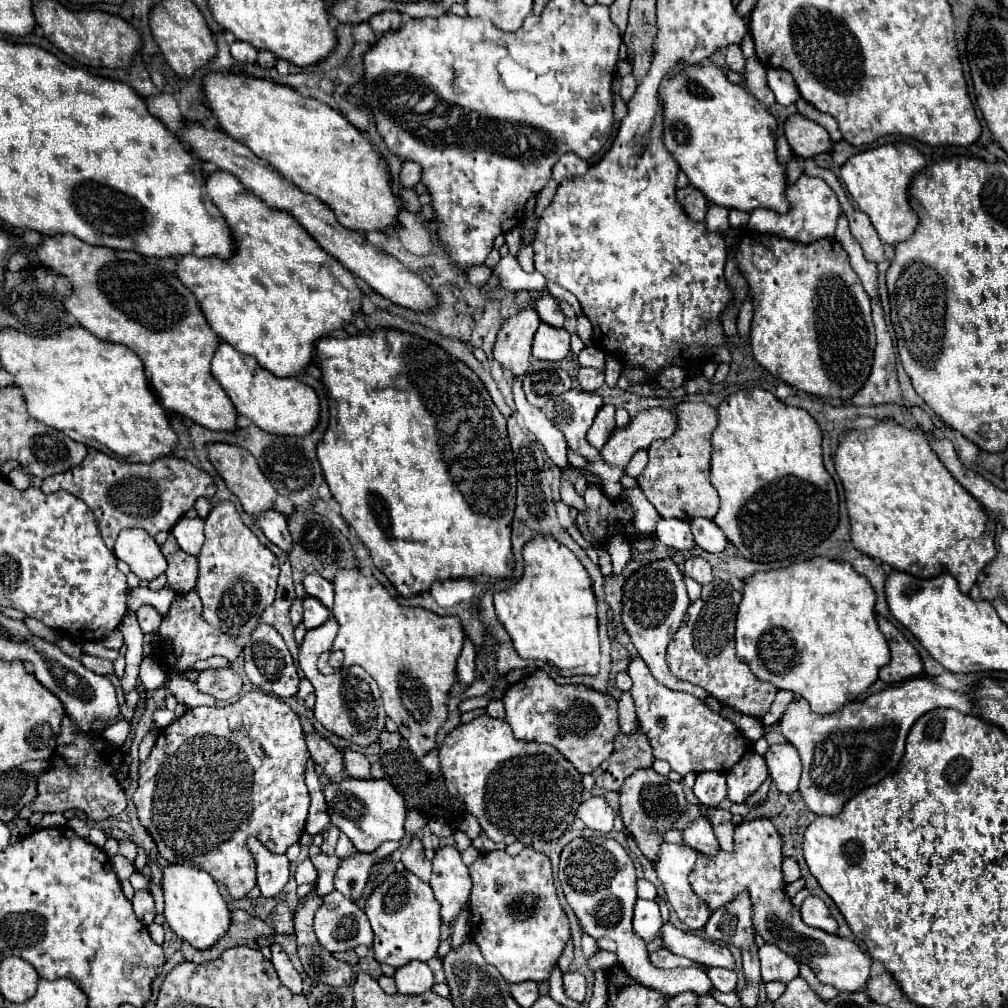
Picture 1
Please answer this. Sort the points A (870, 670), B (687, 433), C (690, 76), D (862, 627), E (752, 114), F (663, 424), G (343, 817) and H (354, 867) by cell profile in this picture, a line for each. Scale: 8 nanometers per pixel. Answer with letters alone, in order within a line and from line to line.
A D
B
C E
F
G
H

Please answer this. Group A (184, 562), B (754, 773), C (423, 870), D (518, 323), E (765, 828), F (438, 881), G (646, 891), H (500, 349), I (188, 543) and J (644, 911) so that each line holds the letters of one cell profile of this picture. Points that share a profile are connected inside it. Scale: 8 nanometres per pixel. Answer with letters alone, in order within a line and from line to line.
A
B
C
D H
E
F
G
I
J

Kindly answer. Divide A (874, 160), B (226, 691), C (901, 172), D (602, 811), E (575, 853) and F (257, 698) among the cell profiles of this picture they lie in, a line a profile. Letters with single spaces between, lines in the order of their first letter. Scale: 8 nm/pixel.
A C
B
D
E
F

